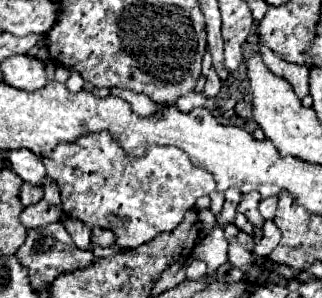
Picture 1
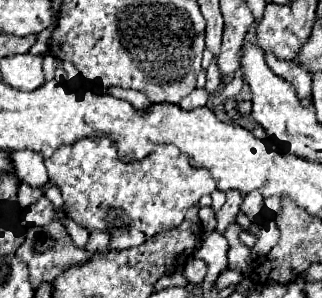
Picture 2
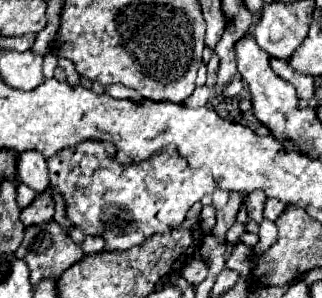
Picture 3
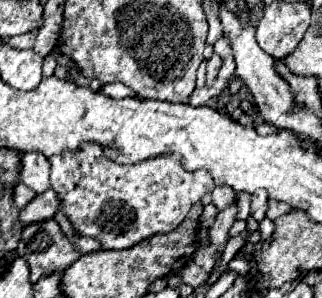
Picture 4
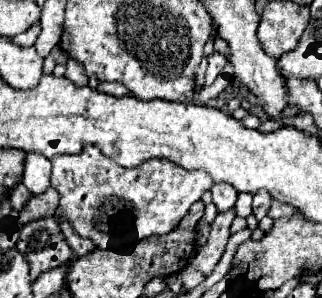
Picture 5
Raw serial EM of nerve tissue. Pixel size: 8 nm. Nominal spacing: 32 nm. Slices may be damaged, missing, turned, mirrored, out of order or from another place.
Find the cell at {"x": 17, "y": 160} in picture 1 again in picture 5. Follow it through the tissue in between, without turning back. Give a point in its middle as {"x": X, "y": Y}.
{"x": 37, "y": 169}

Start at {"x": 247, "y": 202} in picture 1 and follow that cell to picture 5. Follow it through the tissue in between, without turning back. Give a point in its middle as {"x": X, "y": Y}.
{"x": 263, "y": 199}

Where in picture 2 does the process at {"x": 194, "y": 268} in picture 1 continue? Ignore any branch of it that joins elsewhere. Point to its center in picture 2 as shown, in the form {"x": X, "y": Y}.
{"x": 195, "y": 271}

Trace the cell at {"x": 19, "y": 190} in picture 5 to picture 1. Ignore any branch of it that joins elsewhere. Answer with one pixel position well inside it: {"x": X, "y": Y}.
{"x": 29, "y": 194}

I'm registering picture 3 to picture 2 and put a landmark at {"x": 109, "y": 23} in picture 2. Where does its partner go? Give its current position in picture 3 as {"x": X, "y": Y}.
{"x": 109, "y": 23}

